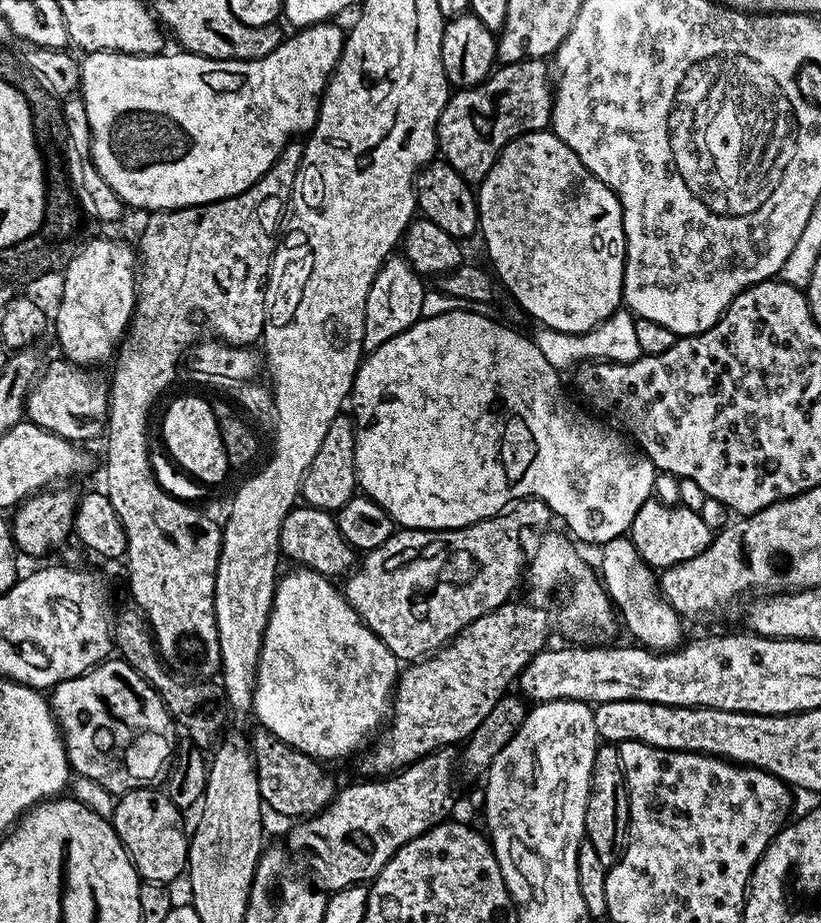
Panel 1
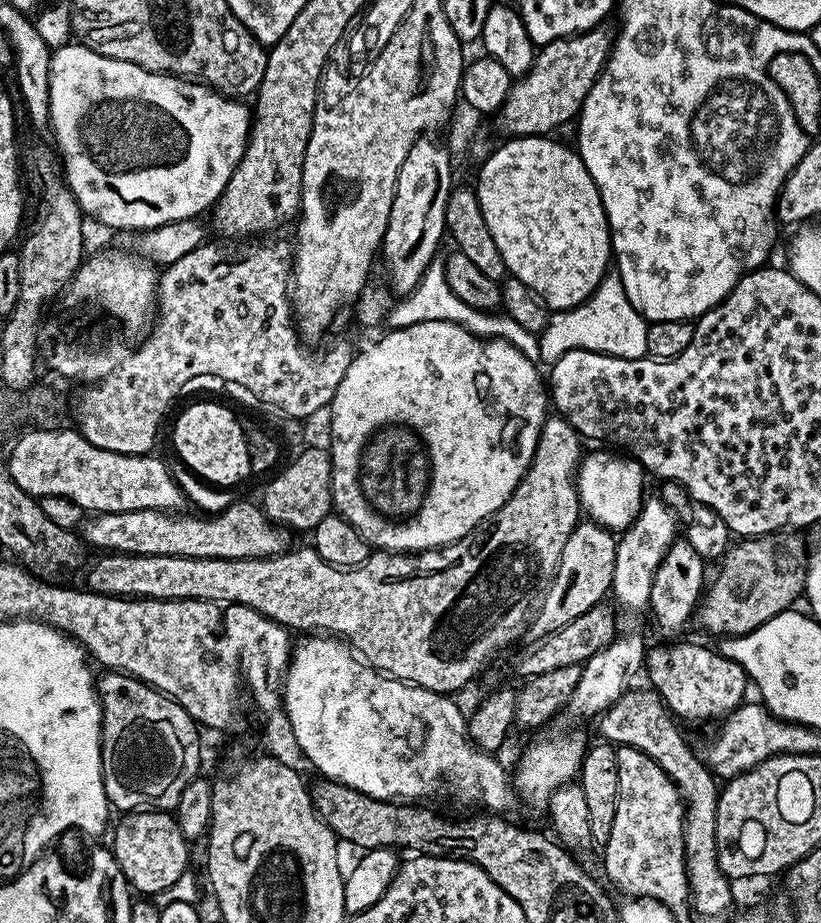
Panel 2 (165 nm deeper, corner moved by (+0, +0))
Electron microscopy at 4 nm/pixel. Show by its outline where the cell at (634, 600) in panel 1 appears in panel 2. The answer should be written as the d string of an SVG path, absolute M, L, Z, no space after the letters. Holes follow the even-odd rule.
M660 644L657 648L647 649L647 683L660 695L677 721L689 720L692 724L699 720L716 722L729 716L743 703L746 686L750 682L744 668L716 652L700 644Z

